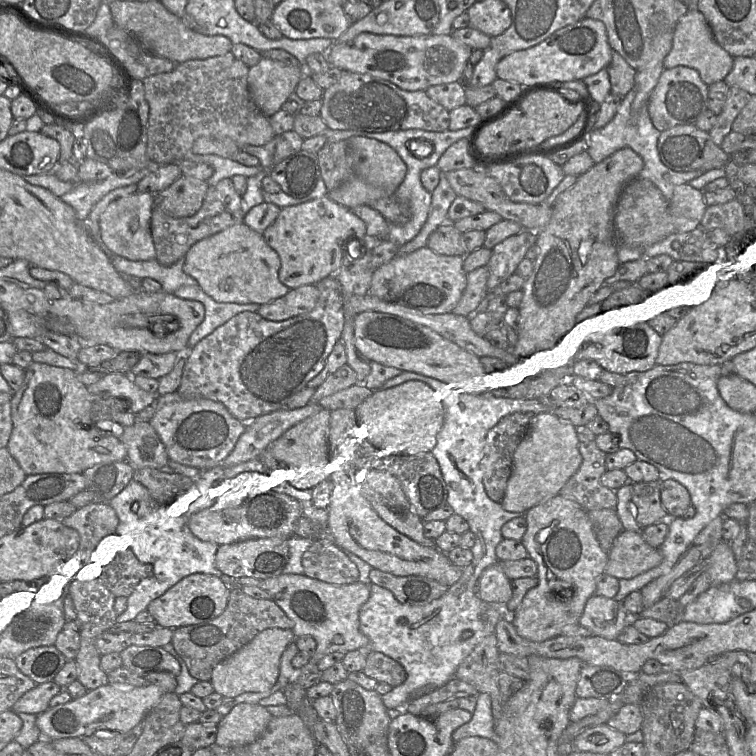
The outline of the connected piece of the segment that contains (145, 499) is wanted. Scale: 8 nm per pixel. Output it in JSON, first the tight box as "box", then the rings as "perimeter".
{"box":[110,479,223,622],"perimeter":[[[135,479],[110,501],[110,506],[116,511],[122,524],[120,540],[130,543],[135,549],[138,549],[146,557],[149,564],[148,575],[134,587],[128,596],[125,610],[118,615],[116,621],[124,622],[135,619],[137,614],[146,609],[153,599],[185,576],[201,572],[214,574],[221,578],[222,572],[215,563],[219,544],[204,541],[195,536],[189,529],[189,523],[196,514],[214,505],[223,497],[220,495],[214,501],[209,501],[205,492],[212,486],[212,484],[198,484],[193,500],[185,507],[174,511],[155,508],[147,488]]]}

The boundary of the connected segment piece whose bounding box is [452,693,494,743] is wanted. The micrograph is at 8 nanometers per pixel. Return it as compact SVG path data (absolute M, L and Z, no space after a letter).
M487 693L477 696L477 704L471 720L457 728L452 739L454 743L465 737L479 736L494 740L494 717L492 713L491 697Z

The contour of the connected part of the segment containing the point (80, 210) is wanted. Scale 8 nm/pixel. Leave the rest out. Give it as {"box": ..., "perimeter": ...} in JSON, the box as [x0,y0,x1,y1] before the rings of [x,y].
{"box":[61,161,160,220],"perimeter":[[[151,161],[146,168],[143,168],[131,176],[123,176],[113,172],[109,177],[96,182],[79,182],[73,189],[61,196],[61,200],[72,206],[79,220],[87,218],[96,203],[110,191],[137,184],[145,176],[156,170],[160,165]]]}

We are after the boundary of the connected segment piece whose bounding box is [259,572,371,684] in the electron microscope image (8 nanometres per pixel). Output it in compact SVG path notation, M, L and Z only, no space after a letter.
M283 572L277 576L261 579L260 588L266 590L271 599L279 605L293 621L295 637L311 636L316 641L314 655L306 665L295 672L294 683L298 675L318 672L317 664L325 655L332 652L349 652L368 649L370 641L360 630L360 610L370 596L369 584L356 581L350 584L330 584L305 574Z

